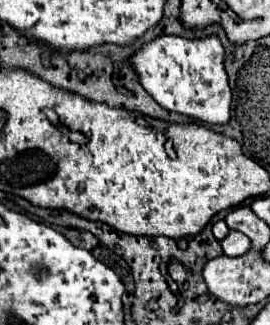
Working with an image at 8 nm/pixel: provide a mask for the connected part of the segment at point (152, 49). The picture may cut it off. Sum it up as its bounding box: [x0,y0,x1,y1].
[132,35,232,123]

